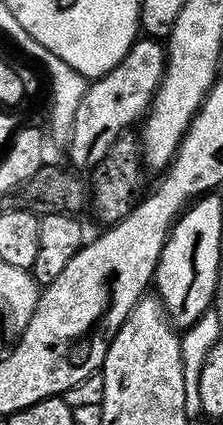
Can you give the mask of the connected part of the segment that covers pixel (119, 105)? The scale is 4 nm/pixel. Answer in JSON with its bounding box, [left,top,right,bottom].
[66,39,166,170]

